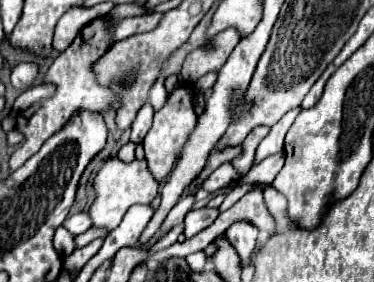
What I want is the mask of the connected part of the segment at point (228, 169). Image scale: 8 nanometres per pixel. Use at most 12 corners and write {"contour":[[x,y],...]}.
{"contour":[[230,162],[218,168],[204,180],[208,192],[222,190],[240,180]]}

